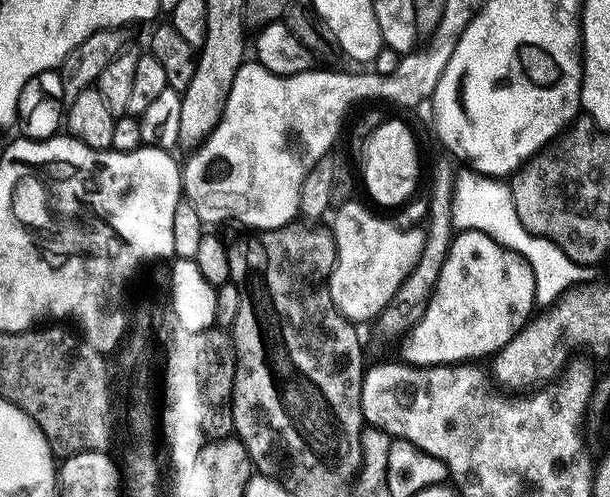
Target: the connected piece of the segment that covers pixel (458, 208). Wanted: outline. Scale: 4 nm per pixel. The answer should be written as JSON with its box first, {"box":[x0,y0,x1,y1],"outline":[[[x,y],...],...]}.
{"box":[453,170,590,306],"outline":[[[472,170],[458,171],[453,188],[453,226],[457,230],[472,230],[487,234],[505,248],[518,252],[531,266],[537,283],[537,304],[552,306],[574,286],[581,286],[589,279],[590,269],[576,264],[567,258],[558,244],[552,244],[547,238],[531,234],[519,218],[513,201],[513,189],[508,183],[481,172]]]}

